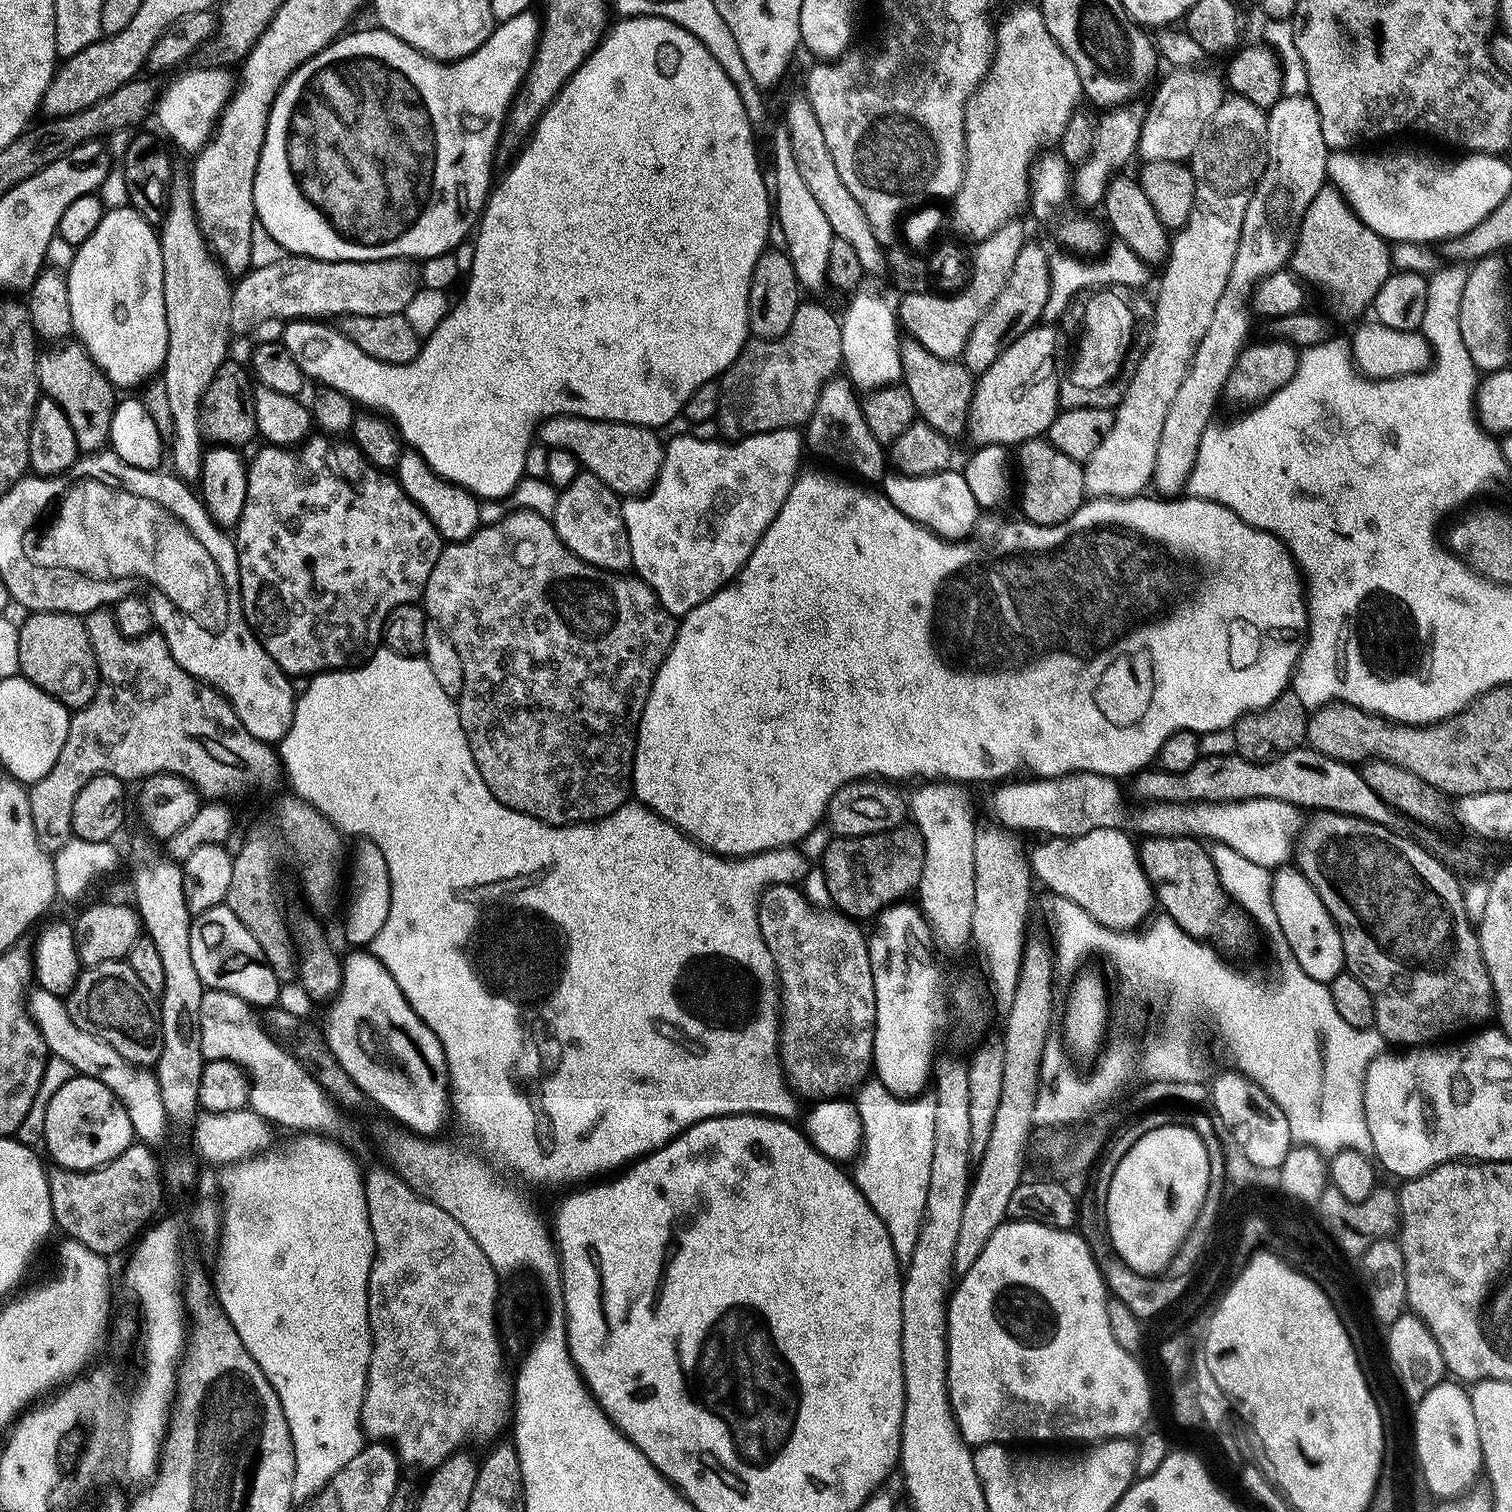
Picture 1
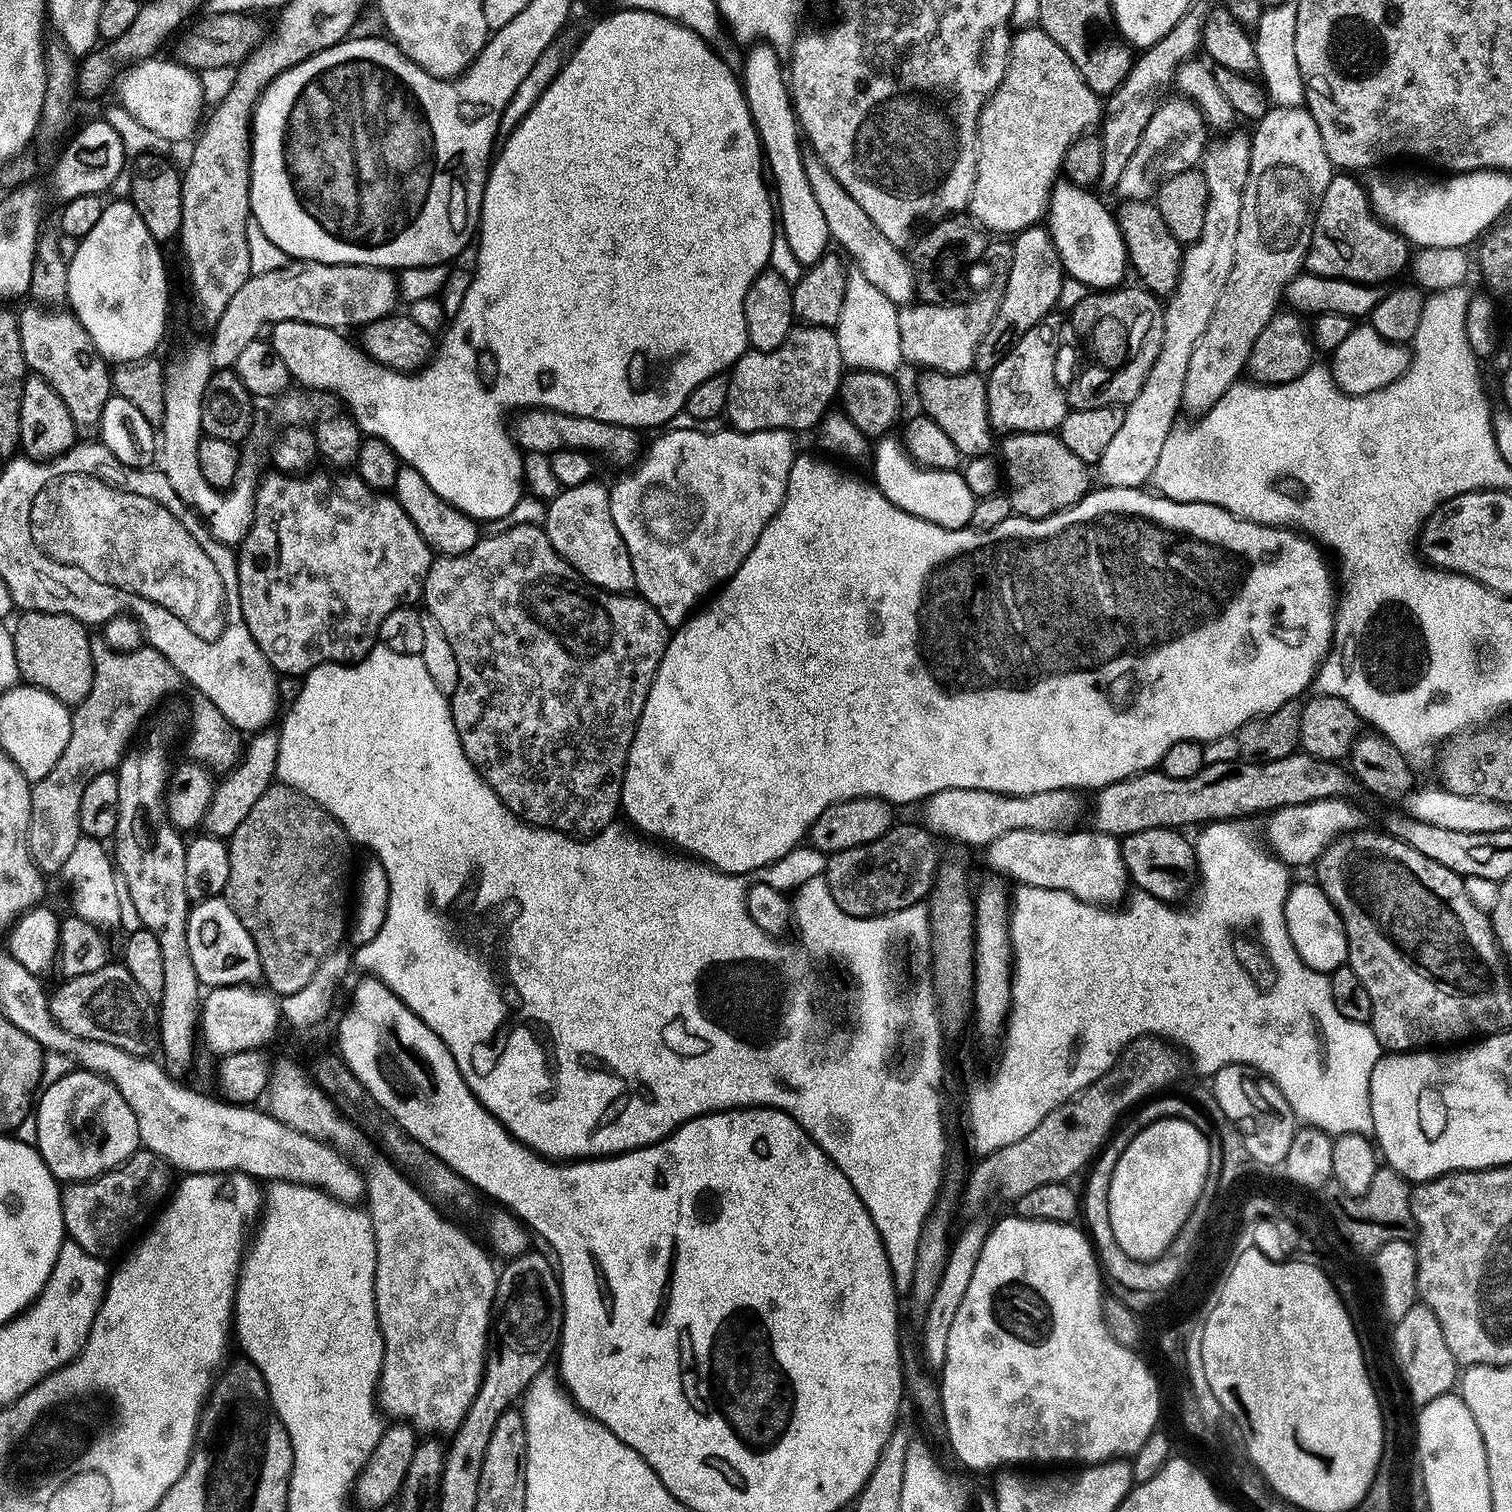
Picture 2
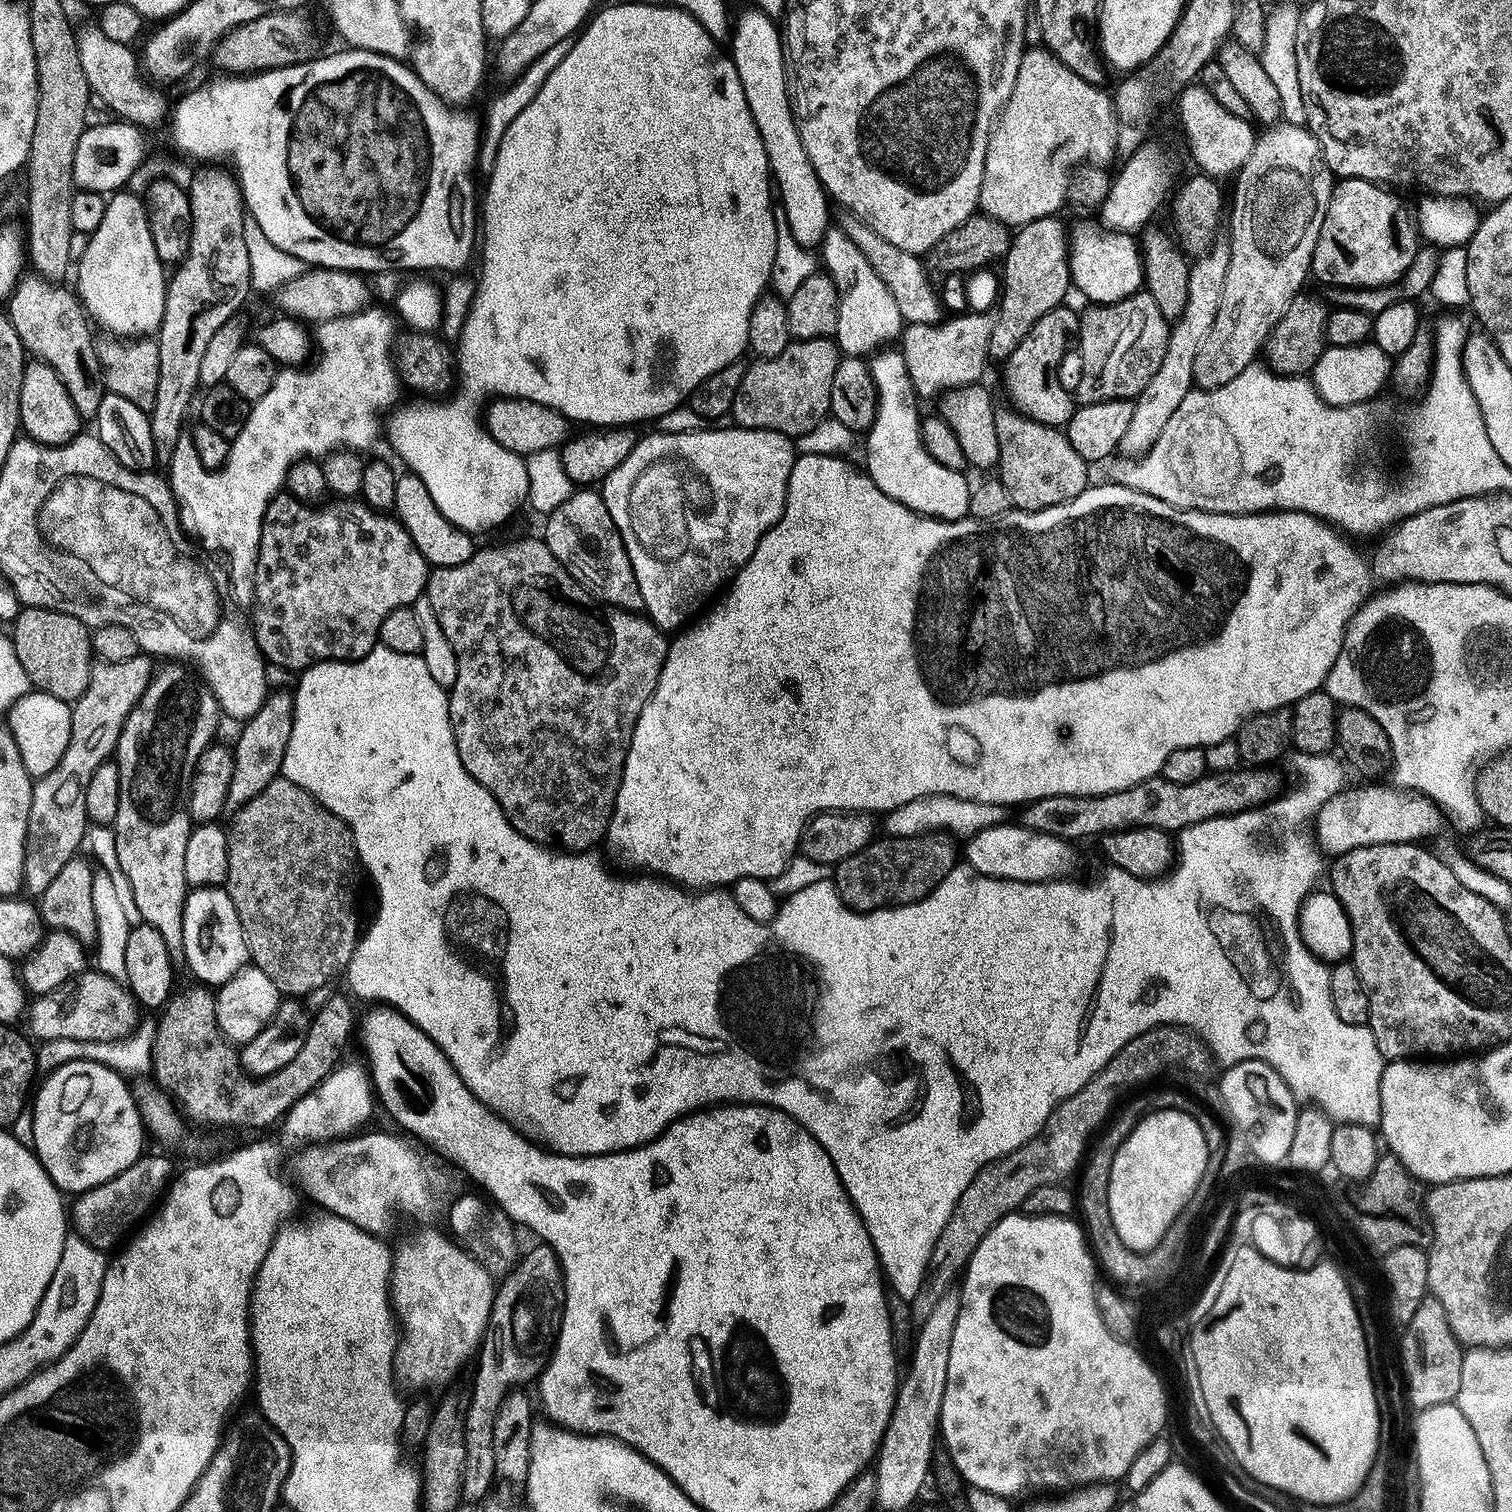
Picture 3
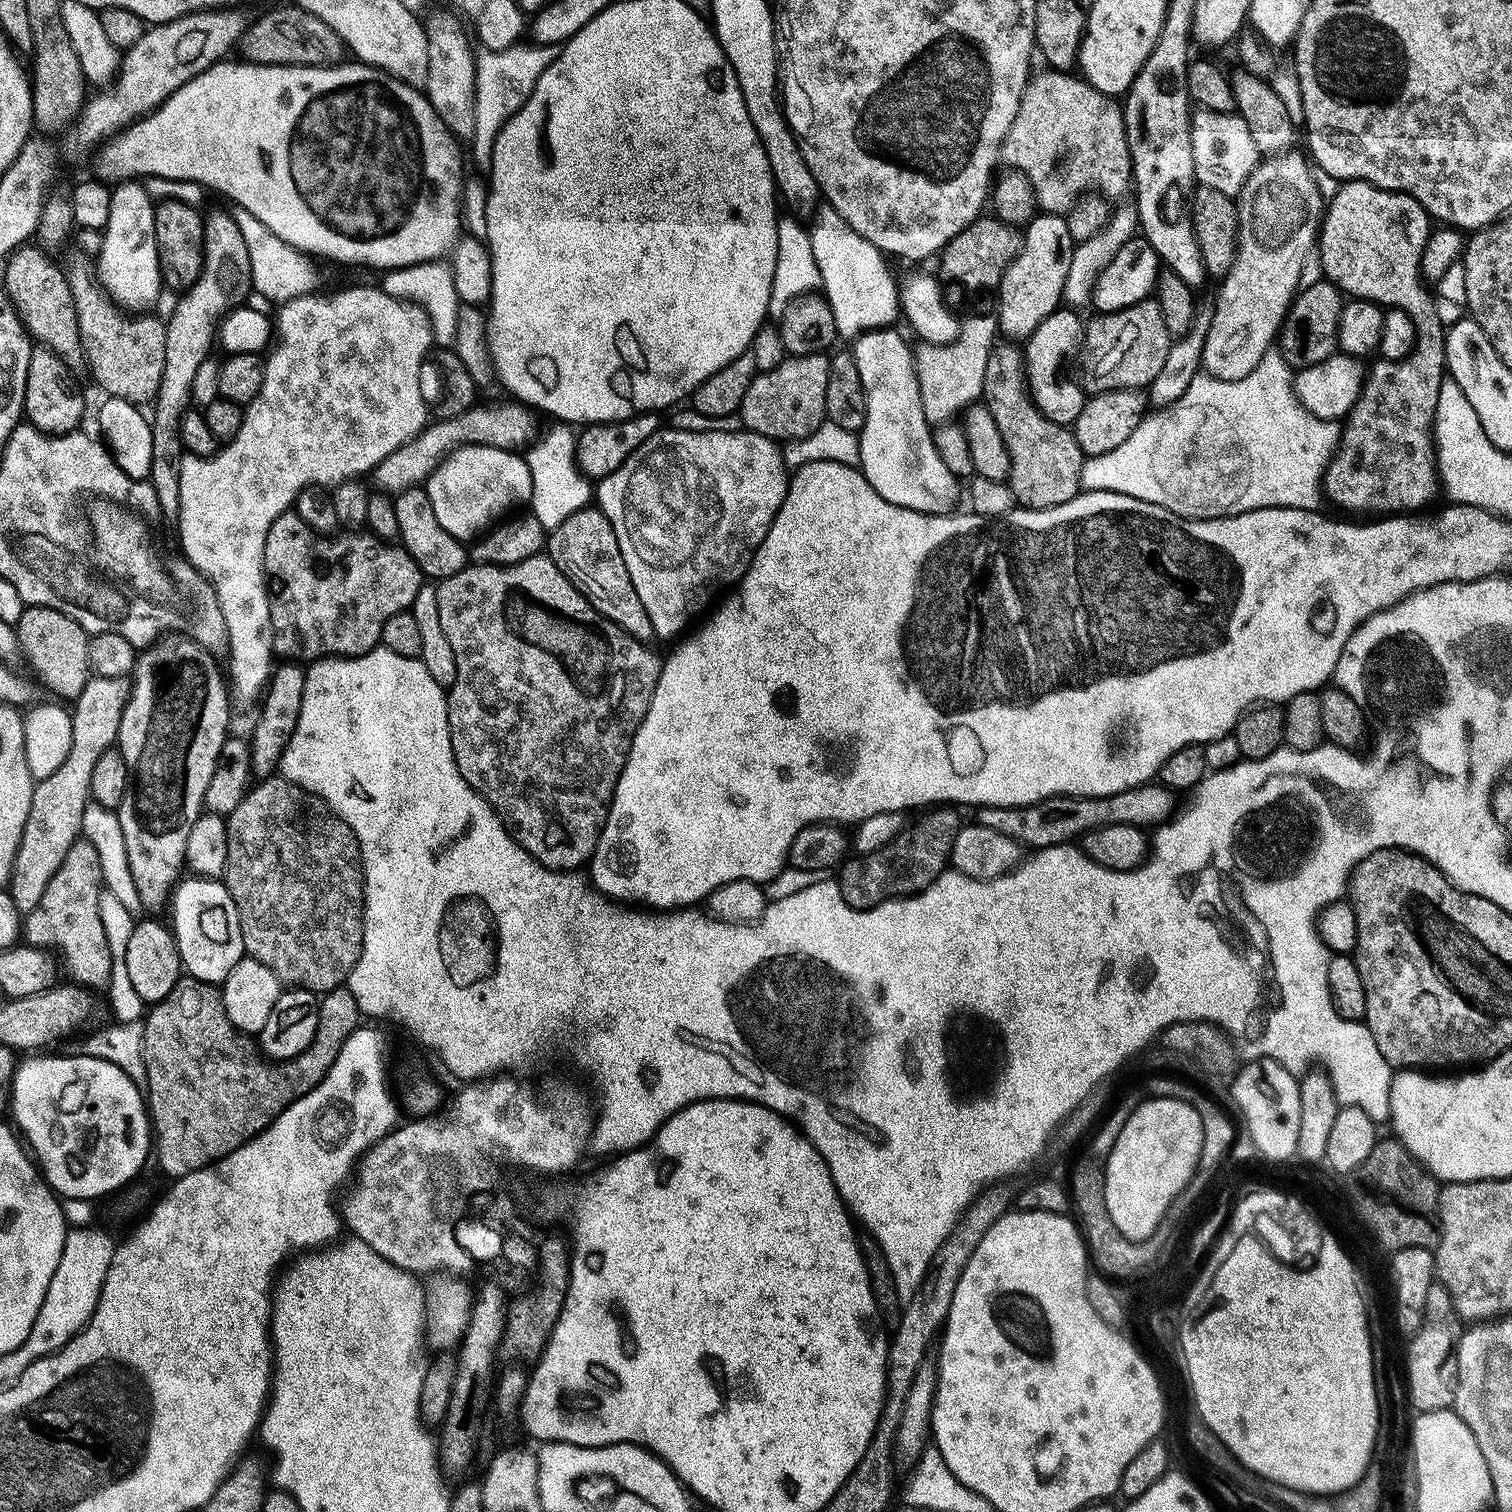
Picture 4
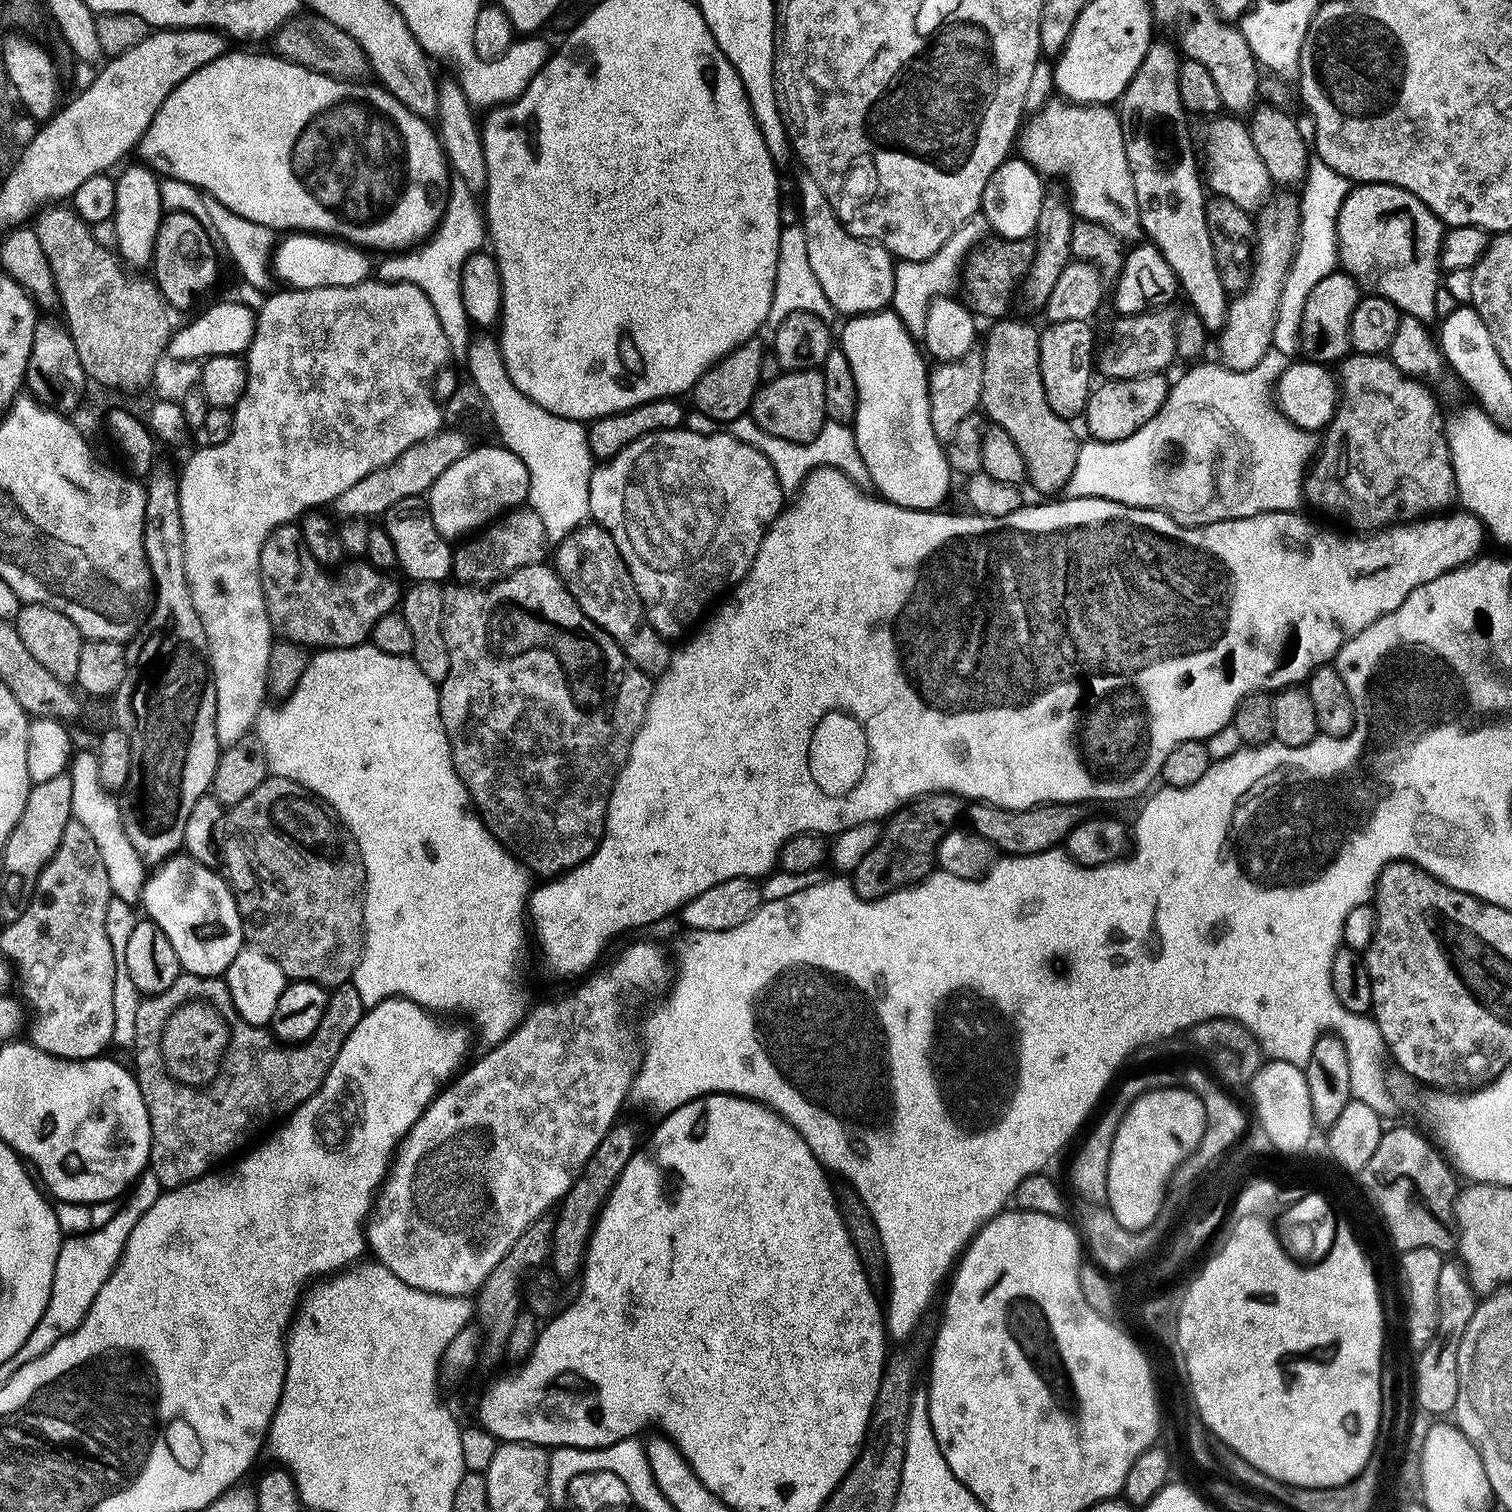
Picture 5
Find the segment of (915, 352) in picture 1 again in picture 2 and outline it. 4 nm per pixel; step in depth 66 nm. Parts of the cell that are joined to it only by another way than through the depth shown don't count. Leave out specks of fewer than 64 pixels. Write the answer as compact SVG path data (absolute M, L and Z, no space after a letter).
M975 370L946 374L925 371L920 380L920 404L923 415L934 418L958 446L961 457L987 456L993 451L994 429L988 420L988 381Z

